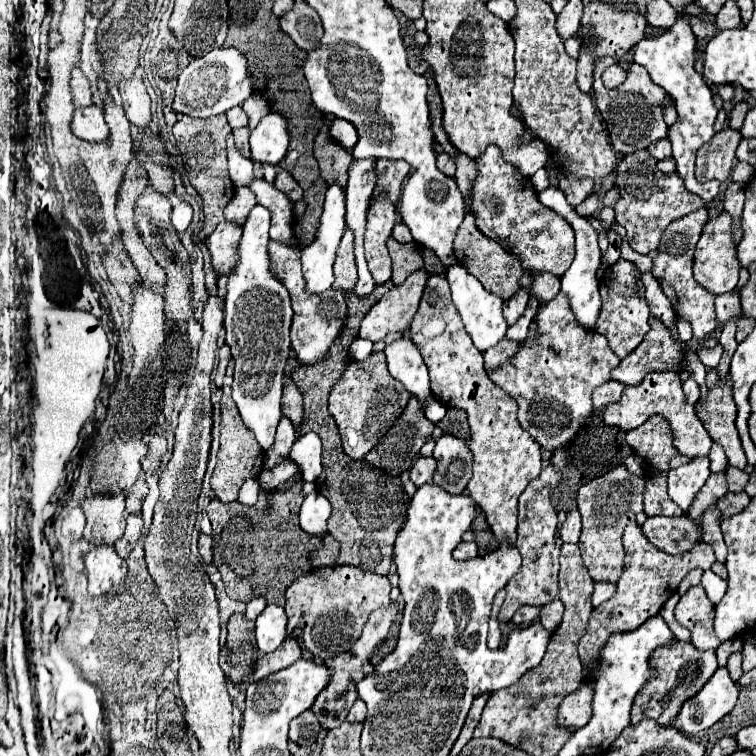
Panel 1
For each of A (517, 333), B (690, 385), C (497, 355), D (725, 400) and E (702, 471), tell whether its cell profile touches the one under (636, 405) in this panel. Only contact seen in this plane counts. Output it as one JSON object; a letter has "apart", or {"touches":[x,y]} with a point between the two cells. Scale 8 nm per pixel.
{"A":"apart","B":{"touches":[684,394]},"C":"apart","D":{"touches":[702,424]},"E":{"touches":[699,456]}}

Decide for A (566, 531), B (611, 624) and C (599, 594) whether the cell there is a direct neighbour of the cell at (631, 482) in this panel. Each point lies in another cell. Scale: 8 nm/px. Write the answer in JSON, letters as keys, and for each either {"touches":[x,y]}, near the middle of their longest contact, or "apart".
{"A":{"touches":[581,525]},"B":{"touches":[623,550]},"C":{"touches":[604,582]}}

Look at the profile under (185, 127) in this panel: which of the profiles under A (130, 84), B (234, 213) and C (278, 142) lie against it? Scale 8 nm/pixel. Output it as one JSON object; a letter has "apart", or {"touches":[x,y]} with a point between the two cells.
{"A":"apart","B":{"touches":[227,203]},"C":"apart"}

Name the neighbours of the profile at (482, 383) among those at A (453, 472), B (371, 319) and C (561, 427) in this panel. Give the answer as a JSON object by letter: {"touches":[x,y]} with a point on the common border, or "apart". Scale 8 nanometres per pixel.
{"A":{"touches":[471,467]},"B":{"touches":[418,304]},"C":{"touches":[517,410]}}

